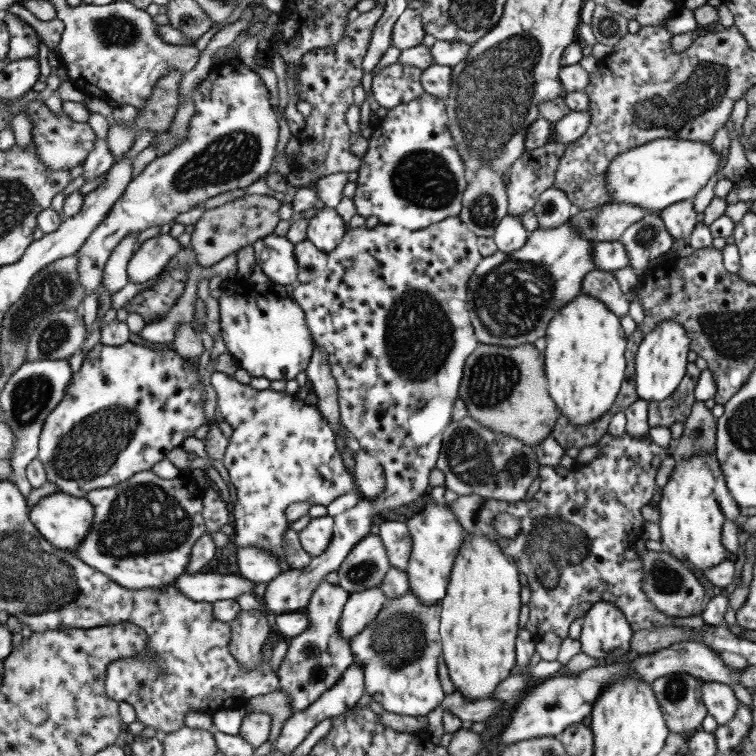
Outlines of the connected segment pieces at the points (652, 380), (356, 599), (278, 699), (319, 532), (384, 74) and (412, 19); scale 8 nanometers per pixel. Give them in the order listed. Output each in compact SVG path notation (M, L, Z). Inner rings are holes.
M665 320L642 336L634 356L634 388L643 401L665 404L686 374L689 337L678 322Z
M379 586L348 594L339 617L339 634L349 643L367 622L377 616L385 600L385 594Z
M278 688L273 692L248 699L243 708L246 712L265 712L270 715L271 728L267 741L271 743L278 737L283 722L291 713L289 702L291 702L291 697Z
M321 516L321 518L311 518L310 522L301 531L297 532L298 541L301 548L314 557L323 550L332 534L333 520L329 516Z
M399 62L389 64L372 75L372 95L379 106L390 109L410 100L415 100L423 94L419 83L422 70Z
M406 7L394 22L391 45L402 51L420 45L424 36L419 11Z

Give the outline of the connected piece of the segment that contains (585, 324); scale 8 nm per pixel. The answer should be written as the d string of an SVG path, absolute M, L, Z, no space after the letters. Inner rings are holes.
M580 292L572 301L555 311L547 323L543 337L545 339L543 358L547 391L560 415L575 425L598 421L610 409L623 383L627 340L619 317L607 309L598 298L589 297Z

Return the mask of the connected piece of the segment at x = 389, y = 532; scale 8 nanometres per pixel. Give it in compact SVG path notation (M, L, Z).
M382 520L378 526L379 539L383 543L390 566L406 570L410 554L410 536L406 524L395 520Z

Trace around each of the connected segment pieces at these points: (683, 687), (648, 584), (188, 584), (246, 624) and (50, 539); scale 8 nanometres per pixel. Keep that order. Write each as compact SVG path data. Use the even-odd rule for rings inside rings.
M679 672L653 679L651 689L669 731L688 735L699 729L701 720L707 716L701 701L701 682L701 679Z
M646 549L637 558L641 563L641 588L647 600L653 604L657 612L663 612L665 616L687 618L687 616L699 616L703 612L703 596L705 596L701 584L689 568L681 565L671 553Z
M207 570L179 574L171 584L179 593L195 602L213 603L217 600L236 600L241 594L254 594L255 583L233 574L220 574Z
M239 610L237 616L228 622L230 641L228 652L231 657L248 671L248 675L262 661L263 642L269 636L269 626L263 612Z
M61 491L48 494L28 508L28 520L37 529L37 532L53 547L72 552L87 536L93 514L91 504L87 502L85 497L77 498Z

